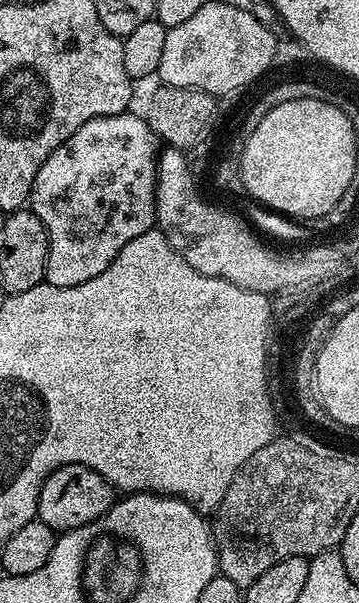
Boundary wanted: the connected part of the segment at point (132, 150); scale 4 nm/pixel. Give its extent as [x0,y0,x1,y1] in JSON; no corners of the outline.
[28,111,159,287]

